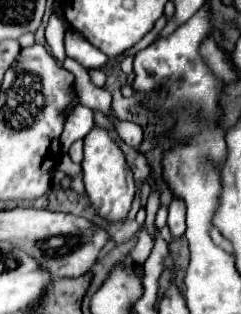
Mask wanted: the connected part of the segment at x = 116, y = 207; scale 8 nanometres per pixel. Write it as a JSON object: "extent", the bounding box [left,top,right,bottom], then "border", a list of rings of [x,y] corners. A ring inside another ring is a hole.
{"extent":[82,126,136,220],"border":[[[94,126],[86,138],[84,138],[84,162],[82,162],[82,172],[84,172],[84,186],[86,186],[86,196],[94,210],[108,218],[108,220],[124,220],[134,194],[136,194],[136,182],[132,176],[132,168],[126,162],[124,152],[120,150],[118,142],[110,136],[106,128]]]}

